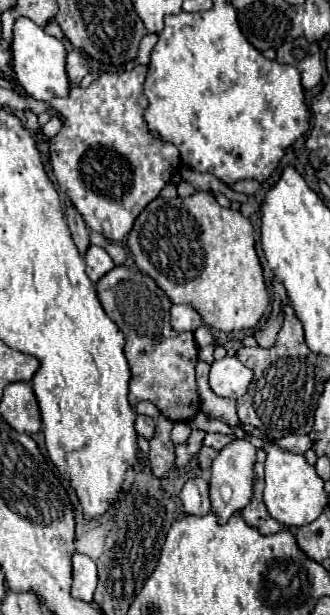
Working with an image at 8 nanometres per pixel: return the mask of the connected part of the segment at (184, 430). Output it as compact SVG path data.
M175 422L171 431L171 440L175 446L184 443L190 435L191 429L187 423Z

